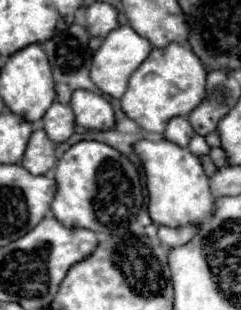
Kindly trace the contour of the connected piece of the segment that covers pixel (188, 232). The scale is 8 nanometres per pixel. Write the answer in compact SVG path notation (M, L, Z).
M160 226L158 238L160 238L160 242L164 242L166 246L172 248L172 246L186 244L196 232L198 232L196 226L186 226L186 228L166 228L166 226Z

